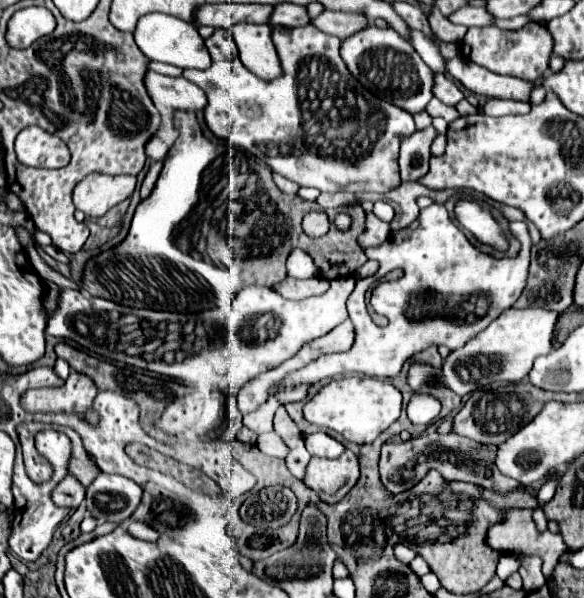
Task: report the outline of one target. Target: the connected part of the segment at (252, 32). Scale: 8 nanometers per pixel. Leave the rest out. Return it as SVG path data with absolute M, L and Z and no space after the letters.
M236 24L232 28L242 64L260 80L276 80L282 76L282 64L272 44L272 28L268 24Z

